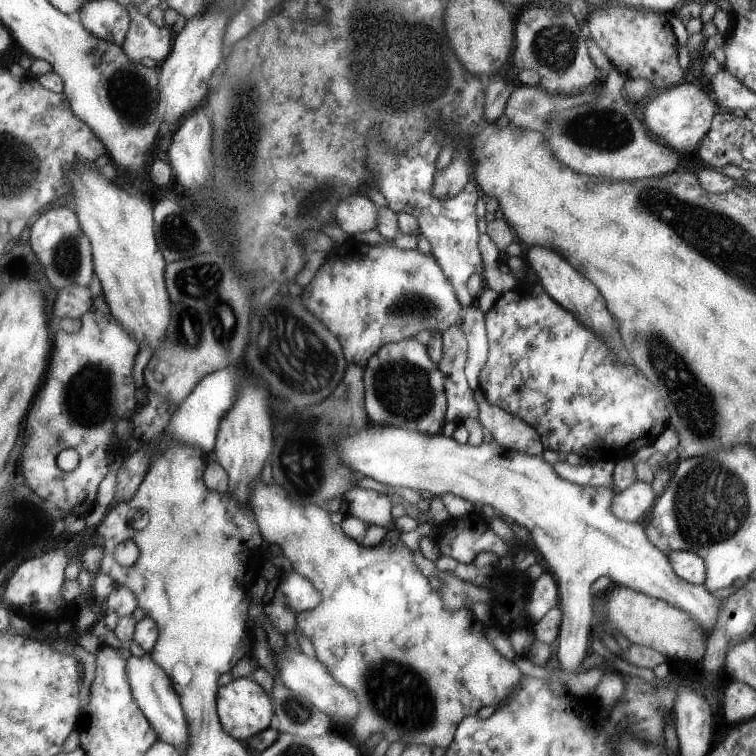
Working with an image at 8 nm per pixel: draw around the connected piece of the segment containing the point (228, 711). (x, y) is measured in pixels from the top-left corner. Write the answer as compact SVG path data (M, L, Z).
M240 677L221 686L217 692L217 713L225 731L237 741L245 743L250 737L270 726L274 708L272 708L270 696L262 690L262 686L252 682L252 677Z

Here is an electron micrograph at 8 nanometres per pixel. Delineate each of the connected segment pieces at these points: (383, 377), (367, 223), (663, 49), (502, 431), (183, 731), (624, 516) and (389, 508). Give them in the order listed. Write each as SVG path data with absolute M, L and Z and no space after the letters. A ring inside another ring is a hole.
M416 337L383 346L366 363L363 381L365 384L365 407L372 423L384 425L385 427L398 427L423 432L427 435L441 433L446 422L445 412L448 410L445 377L440 365L429 355L427 345L423 345Z
M360 194L342 199L338 204L338 220L340 225L351 237L356 233L368 232L378 226L379 206L370 197Z
M620 4L591 7L586 16L586 27L590 38L606 54L611 64L622 72L622 76L647 80L656 88L668 88L682 80L684 70L678 64L678 42L664 14Z
M481 388L473 391L476 402L480 404L480 422L487 428L493 439L506 450L515 450L527 455L542 455L545 448L540 435L521 418L491 405Z
M145 653L143 656L129 654L127 659L129 663L126 665L126 672L137 705L145 713L150 724L153 724L160 740L185 750L189 741L189 723L169 673L151 657L150 653Z
M637 479L625 491L617 491L611 508L618 519L642 522L644 514L652 508L656 500L656 493L651 483Z
M356 486L348 490L343 501L343 512L366 524L388 527L394 524L393 502L388 495Z

